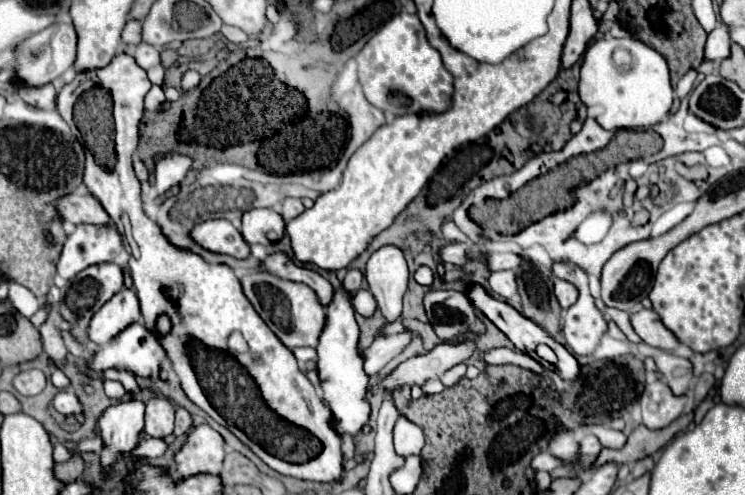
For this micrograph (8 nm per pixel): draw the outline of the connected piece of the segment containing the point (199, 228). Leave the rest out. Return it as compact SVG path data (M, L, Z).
M225 219L203 221L193 227L191 237L207 251L231 255L235 259L247 259L251 255L249 243L243 239L241 231L235 229Z

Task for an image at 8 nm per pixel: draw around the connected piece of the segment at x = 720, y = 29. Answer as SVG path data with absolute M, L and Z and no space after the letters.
M719 23L717 29L711 31L707 37L705 59L721 61L725 57L729 57L729 33L727 33L727 27L723 23Z

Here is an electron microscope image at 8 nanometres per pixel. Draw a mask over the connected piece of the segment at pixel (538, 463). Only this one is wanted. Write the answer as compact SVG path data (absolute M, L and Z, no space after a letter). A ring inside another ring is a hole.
M549 451L539 453L539 455L533 459L533 463L531 463L533 471L553 471L553 469L559 469L559 467L565 467L565 465L567 465L567 463L563 463L563 459L555 459Z

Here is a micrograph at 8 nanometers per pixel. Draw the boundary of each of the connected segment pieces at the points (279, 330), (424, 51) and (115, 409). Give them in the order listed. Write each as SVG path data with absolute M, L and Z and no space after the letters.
M251 271L241 277L243 293L259 313L259 317L269 325L269 329L281 339L289 349L293 347L315 347L319 333L325 325L325 307L317 301L313 289L303 283L293 283L279 279L275 275L267 275L267 271Z
M401 11L387 21L357 53L359 83L371 105L395 117L409 113L443 113L451 107L453 75L443 67L439 51L427 43L427 33L417 15Z
M139 399L119 401L107 407L99 417L103 449L101 463L111 465L119 453L129 451L137 445L137 435L143 431L143 411L145 403Z

